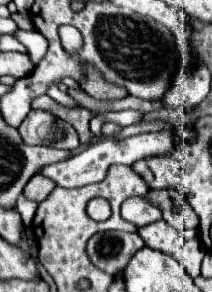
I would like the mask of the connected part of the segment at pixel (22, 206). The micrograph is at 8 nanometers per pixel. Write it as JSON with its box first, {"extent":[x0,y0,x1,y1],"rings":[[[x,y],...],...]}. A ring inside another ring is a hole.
{"extent":[17,195,37,227],"rings":[[[23,195],[19,197],[19,201],[17,201],[17,211],[21,213],[21,217],[23,217],[23,223],[25,223],[25,227],[31,227],[31,221],[33,221],[35,209],[37,209],[37,203],[33,203],[33,201],[25,199]]]}

